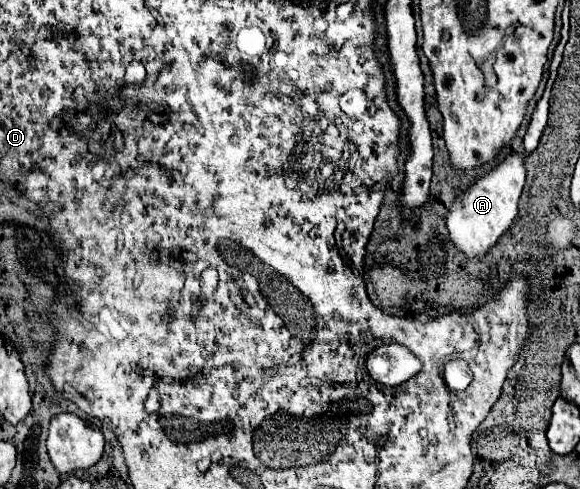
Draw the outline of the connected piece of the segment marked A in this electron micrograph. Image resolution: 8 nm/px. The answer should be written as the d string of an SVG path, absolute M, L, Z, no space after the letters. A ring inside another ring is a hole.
M513 153L503 163L497 163L493 171L485 173L475 185L471 185L459 197L459 201L453 203L451 213L447 215L449 241L455 245L459 253L465 255L465 259L485 257L501 239L501 235L509 231L513 219L517 217L517 205L523 185L525 185L523 155Z

